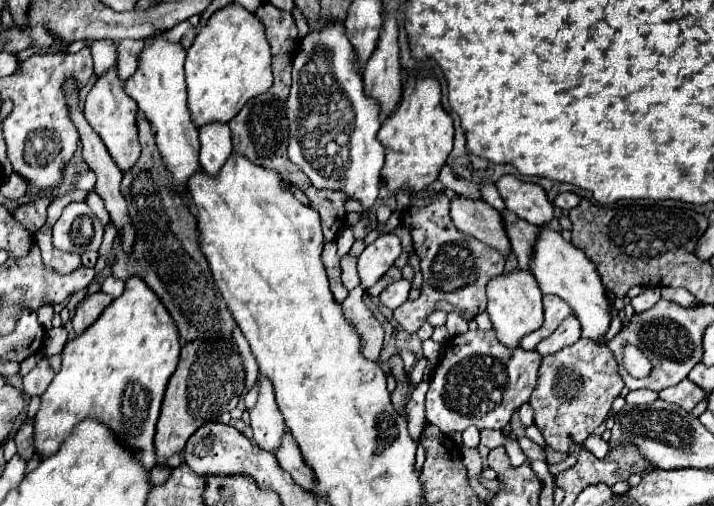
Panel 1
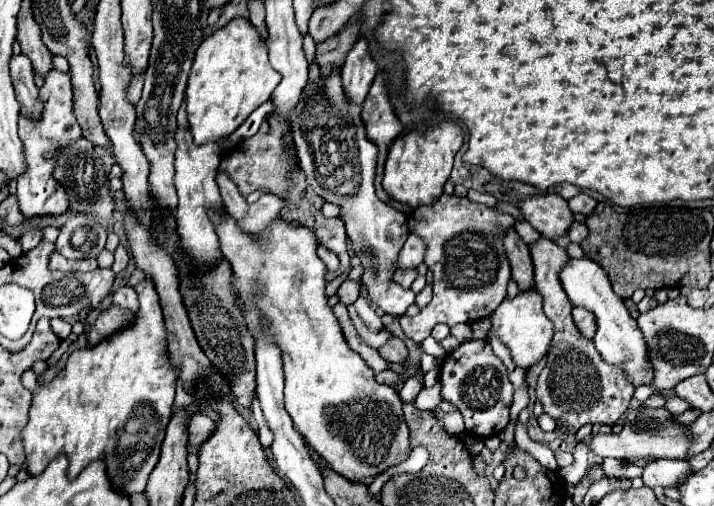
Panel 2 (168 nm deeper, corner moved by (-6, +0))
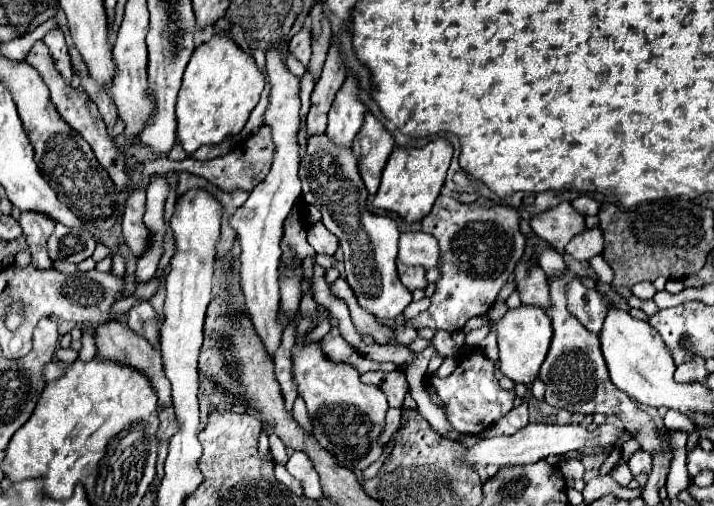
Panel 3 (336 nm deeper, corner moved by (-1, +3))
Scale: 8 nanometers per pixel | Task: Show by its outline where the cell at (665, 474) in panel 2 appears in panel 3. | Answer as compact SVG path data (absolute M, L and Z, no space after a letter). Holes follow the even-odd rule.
M638 451L638 453L634 453L630 459L628 459L628 467L630 467L630 471L632 471L632 475L634 477L638 477L638 475L648 475L650 471L652 471L652 455L648 453L648 451Z

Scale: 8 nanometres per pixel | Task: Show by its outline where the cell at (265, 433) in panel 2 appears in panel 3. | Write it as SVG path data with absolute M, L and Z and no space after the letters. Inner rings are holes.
M274 433L269 435L270 449L276 462L285 465L289 459L282 440Z

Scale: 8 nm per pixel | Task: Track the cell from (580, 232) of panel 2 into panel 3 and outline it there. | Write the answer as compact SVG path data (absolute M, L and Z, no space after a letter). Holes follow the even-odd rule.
M584 229L582 233L574 235L572 241L566 245L566 253L570 253L574 259L588 261L590 257L596 257L602 253L604 239L598 229Z

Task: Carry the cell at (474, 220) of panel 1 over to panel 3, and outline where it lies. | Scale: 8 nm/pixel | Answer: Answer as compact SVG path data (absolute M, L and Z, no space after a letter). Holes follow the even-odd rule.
M520 259L514 269L516 291L524 305L536 305L546 309L550 305L548 287L546 287L546 273L542 267L530 259Z

